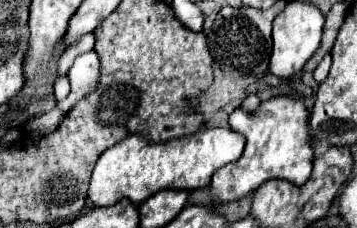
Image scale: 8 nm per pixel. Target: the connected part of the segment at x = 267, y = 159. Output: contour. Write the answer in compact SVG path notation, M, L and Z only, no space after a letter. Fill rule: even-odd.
M276 96L262 102L254 114L246 114L240 108L234 110L228 122L234 132L246 138L246 148L238 162L226 164L212 176L212 182L208 186L212 206L236 202L258 190L258 186L266 180L280 178L288 180L294 186L302 186L310 178L314 152L306 132L308 112L302 100L290 96Z

